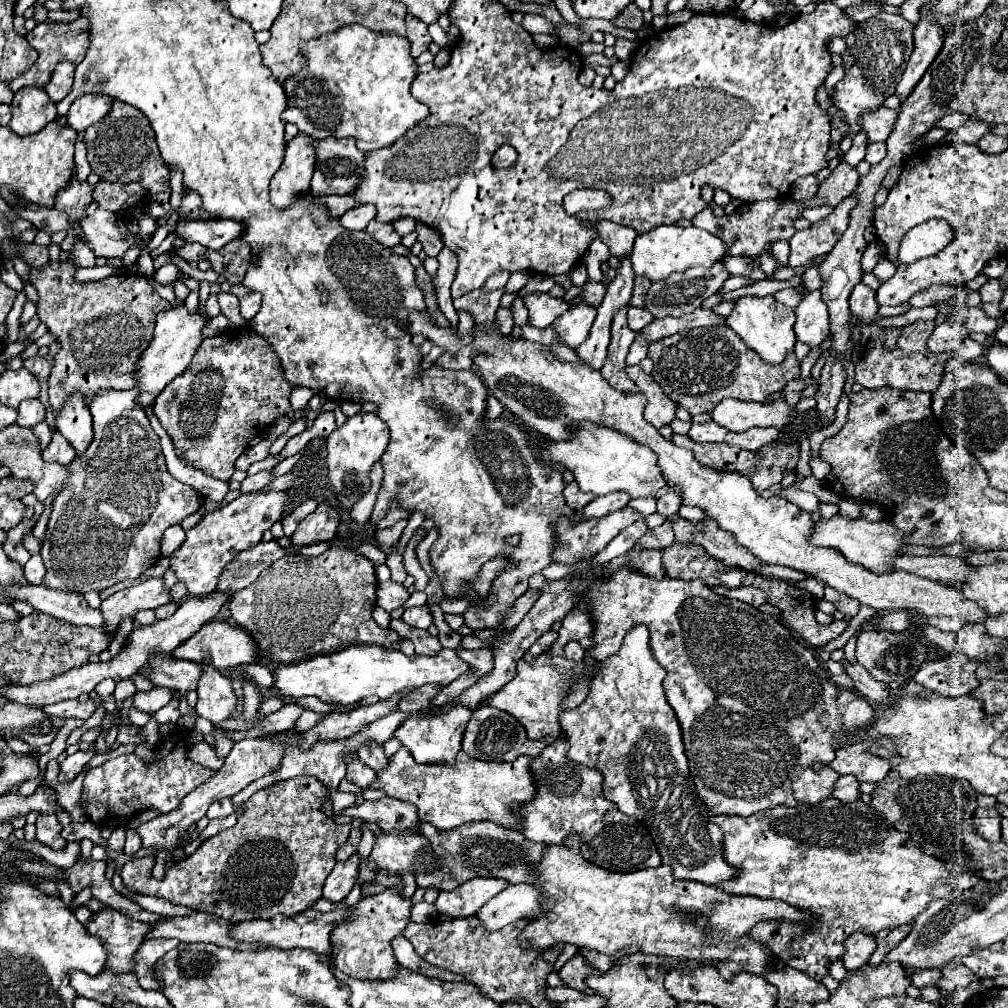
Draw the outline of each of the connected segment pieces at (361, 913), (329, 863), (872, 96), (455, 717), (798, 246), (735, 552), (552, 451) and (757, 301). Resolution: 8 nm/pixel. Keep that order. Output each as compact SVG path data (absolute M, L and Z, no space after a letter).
M388 888L374 896L362 896L354 906L346 910L342 924L334 926L332 942L340 952L336 952L334 966L342 968L352 978L358 980L388 980L396 972L396 958L392 952L392 938L400 936L410 922L412 902L404 900L396 888Z
M298 776L262 788L242 804L242 814L232 828L222 830L216 836L204 840L194 854L186 856L180 862L174 862L170 868L164 870L162 880L156 880L152 876L152 868L156 862L154 856L146 856L132 858L124 864L122 882L136 894L150 894L170 900L178 906L210 912L218 918L230 920L232 924L258 918L270 920L276 914L294 916L298 912L304 912L312 908L318 898L322 898L324 880L336 864L336 850L346 844L350 834L350 824L336 824L330 816L324 814L322 802L326 796L326 786L314 780L314 776Z
M880 12L878 16L872 16L872 20L856 24L856 30L844 38L846 40L846 50L842 54L844 78L834 86L832 102L842 112L842 118L852 134L862 130L858 122L862 114L874 112L884 104L888 96L894 94L894 88L902 78L902 72L906 70L908 58L912 54L914 46L912 32L914 26L902 16Z
M454 706L448 712L432 710L432 712L412 712L394 732L394 736L410 750L416 762L422 764L454 764L458 750L462 748L462 734L472 716L472 710L464 706Z
M848 196L834 208L834 212L828 218L812 224L808 230L796 232L788 240L790 242L790 266L806 266L814 262L816 258L826 256L834 248L842 232L846 230L848 214L854 206L856 206L856 198Z
M678 518L672 522L674 524L674 542L676 544L690 544L690 546L702 546L706 550L706 554L710 554L712 558L716 560L722 560L724 564L728 566L738 566L738 568L744 568L744 570L752 570L756 574L762 574L762 576L770 576L770 578L780 578L780 580L786 580L786 582L798 582L798 580L806 580L806 574L798 572L798 570L790 570L786 566L768 566L768 564L762 564L758 558L754 558L746 548L738 546L734 542L734 536L730 536L730 532L722 532L722 528L718 528L718 524L714 524L714 520L710 518L704 518L702 522L690 522L690 520L684 520L684 518Z
M590 422L570 424L572 436L568 440L552 442L546 440L540 444L540 458L544 462L560 464L574 474L574 480L582 488L582 492L592 492L596 496L604 496L616 490L628 492L632 498L652 496L662 486L666 486L666 478L662 476L660 466L656 464L656 454L650 448L636 444L628 436L622 436L616 430L600 428Z
M742 296L736 300L732 312L726 316L726 326L730 326L744 342L748 348L758 352L762 360L768 364L780 364L786 354L794 348L796 336L794 336L794 310L778 304L774 296Z

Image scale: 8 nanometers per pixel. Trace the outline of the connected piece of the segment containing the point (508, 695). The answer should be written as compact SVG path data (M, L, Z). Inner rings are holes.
M540 654L532 662L518 660L516 676L500 692L486 698L486 704L512 714L526 728L530 740L544 738L546 744L552 744L558 740L558 734L562 732L558 724L558 714L562 712L560 704L568 696L576 676L580 676L582 672L584 672L584 662L574 662L568 660L566 656Z

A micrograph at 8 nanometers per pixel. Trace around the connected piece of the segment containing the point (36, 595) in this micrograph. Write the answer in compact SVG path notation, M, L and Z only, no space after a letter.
M16 586L10 592L14 598L24 600L34 606L34 610L50 614L58 620L70 622L74 626L92 626L92 628L104 628L102 612L92 610L82 594L78 592L60 592L50 590L46 586Z

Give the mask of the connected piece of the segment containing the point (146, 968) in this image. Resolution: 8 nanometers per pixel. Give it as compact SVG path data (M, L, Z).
M144 940L142 948L134 954L134 974L138 976L138 982L146 990L160 990L160 982L154 978L154 964L172 948L176 948L180 942L178 940Z

